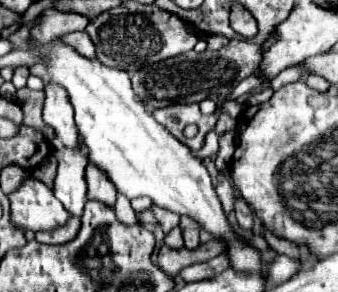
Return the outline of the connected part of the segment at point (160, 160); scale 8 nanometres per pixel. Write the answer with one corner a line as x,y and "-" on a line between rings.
54,39
46,45
32,45
50,57
44,63
32,65
32,75
42,77
44,83
54,81
68,91
74,107
76,127
84,137
90,163
108,173
118,193
124,193
128,199
146,195
158,207
196,219
208,233
228,241
226,253
230,255
236,271
266,271
258,249
234,239
234,231
222,211
202,159
194,157
186,145
182,145
176,137
170,137
168,129
154,121
154,117
144,109
144,103
138,101
136,93
132,91
126,71
106,67
100,61
88,61
72,47
62,45
60,39

